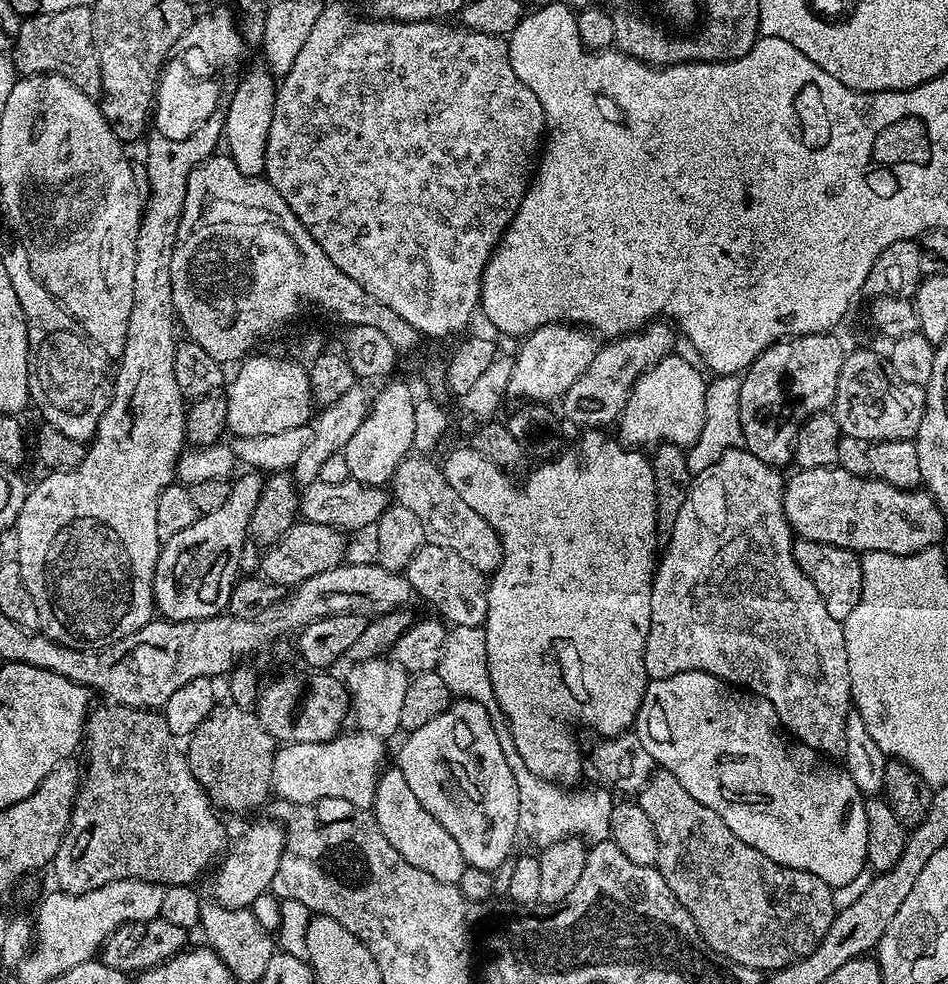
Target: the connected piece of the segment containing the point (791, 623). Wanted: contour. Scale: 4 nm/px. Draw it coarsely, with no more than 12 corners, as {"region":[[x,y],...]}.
{"region":[[693,475],[652,577],[652,680],[709,672],[846,750],[844,630],[786,480]]}

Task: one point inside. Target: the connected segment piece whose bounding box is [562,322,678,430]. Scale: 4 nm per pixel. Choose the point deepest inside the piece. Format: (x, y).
(597, 399)

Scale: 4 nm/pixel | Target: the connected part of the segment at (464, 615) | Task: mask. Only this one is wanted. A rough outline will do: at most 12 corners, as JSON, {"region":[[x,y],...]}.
{"region":[[425,542],[408,584],[449,625],[488,617],[488,580]]}

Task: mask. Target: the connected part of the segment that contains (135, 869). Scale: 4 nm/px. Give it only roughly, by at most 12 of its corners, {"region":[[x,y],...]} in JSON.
{"region":[[93,707],[50,865],[195,885],[230,844],[159,711]]}

